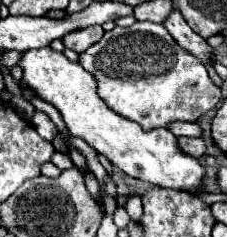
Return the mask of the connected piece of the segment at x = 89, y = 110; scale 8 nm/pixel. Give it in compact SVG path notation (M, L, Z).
M51 47L33 49L21 53L17 63L23 69L23 83L35 91L37 97L51 103L61 115L65 125L75 137L85 139L97 153L105 155L115 167L125 171L129 177L143 179L147 183L169 187L169 189L183 189L189 193L197 193L203 179L203 165L197 159L185 155L177 147L177 137L169 129L153 129L143 131L139 123L133 123L115 111L111 111L105 101L97 95L97 81L95 77L85 71L79 63L69 61L61 51Z

